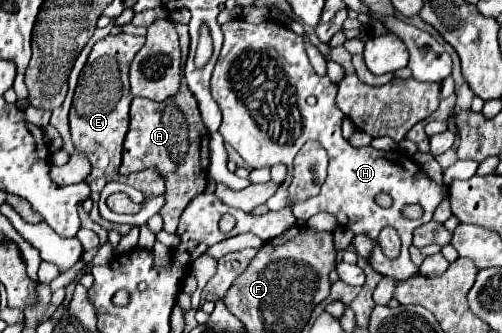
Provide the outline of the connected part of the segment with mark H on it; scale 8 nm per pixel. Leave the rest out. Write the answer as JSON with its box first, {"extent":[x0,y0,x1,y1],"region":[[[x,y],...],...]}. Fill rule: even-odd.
{"extent":[211,17,443,279],"region":[[[239,17],[227,21],[221,29],[225,33],[225,43],[213,69],[211,93],[223,111],[219,133],[223,135],[225,143],[229,143],[249,167],[261,169],[283,163],[289,177],[289,167],[297,151],[307,141],[319,141],[329,153],[329,175],[317,197],[293,205],[297,219],[309,219],[325,211],[337,217],[339,225],[351,229],[353,233],[365,233],[373,241],[377,241],[383,227],[395,227],[401,237],[401,251],[397,259],[387,259],[381,245],[375,245],[369,263],[375,271],[393,279],[409,279],[416,275],[419,268],[413,264],[409,253],[413,231],[431,221],[437,205],[443,199],[441,187],[399,149],[377,151],[371,145],[361,149],[349,145],[349,141],[341,135],[343,115],[335,105],[337,85],[331,83],[329,77],[321,77],[313,71],[305,53],[303,35],[293,33],[285,25],[275,25],[271,19],[253,25]],[[309,95],[317,97],[313,107],[305,101]],[[379,193],[391,195],[393,205],[389,209],[375,203]],[[409,203],[419,203],[423,207],[421,219],[403,219],[401,207]]]}

